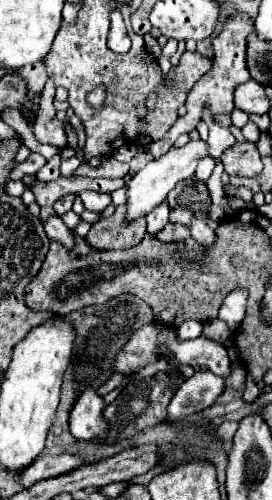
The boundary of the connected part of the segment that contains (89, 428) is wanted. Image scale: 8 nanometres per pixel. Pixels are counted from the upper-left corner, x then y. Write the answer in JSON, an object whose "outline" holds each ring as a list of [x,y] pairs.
{"outline":[[[85,387],[83,391],[79,391],[69,413],[71,435],[79,441],[91,441],[95,437],[105,439],[103,409],[105,403],[93,387]]]}

